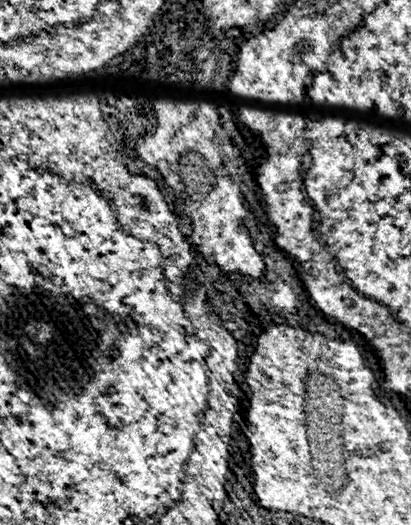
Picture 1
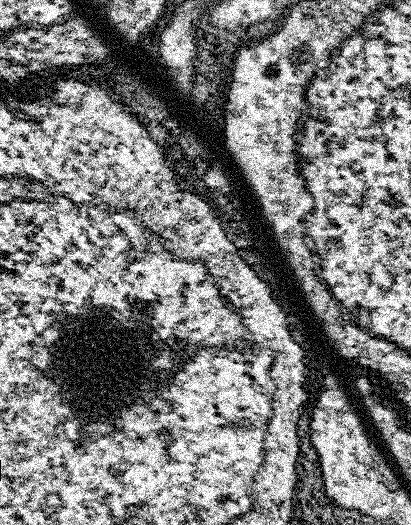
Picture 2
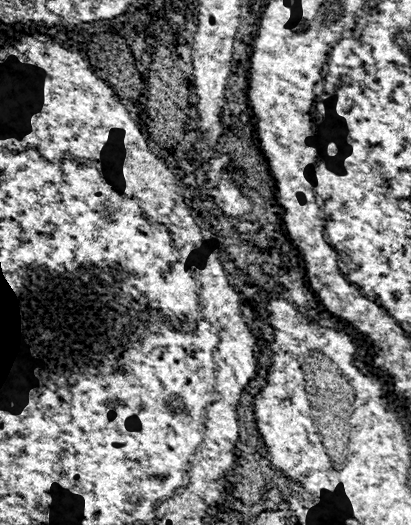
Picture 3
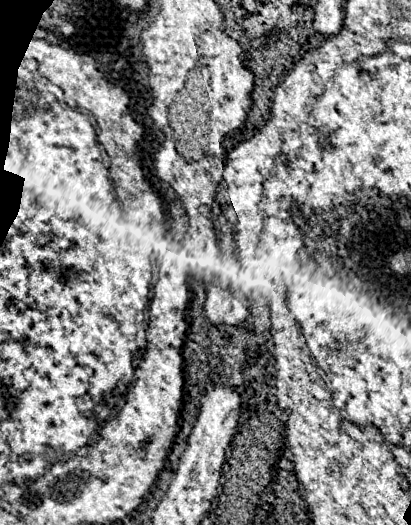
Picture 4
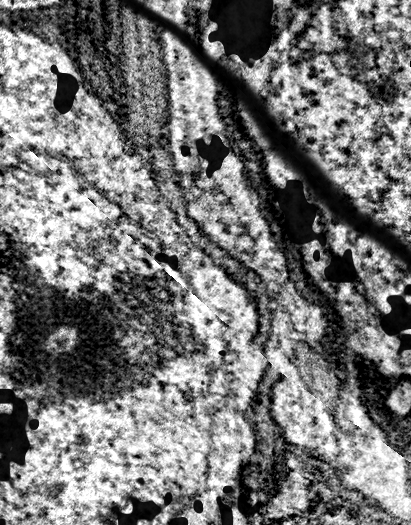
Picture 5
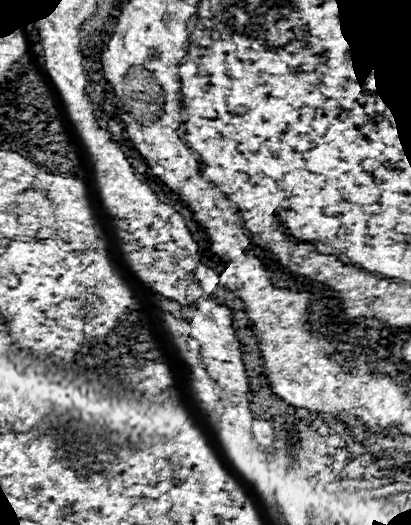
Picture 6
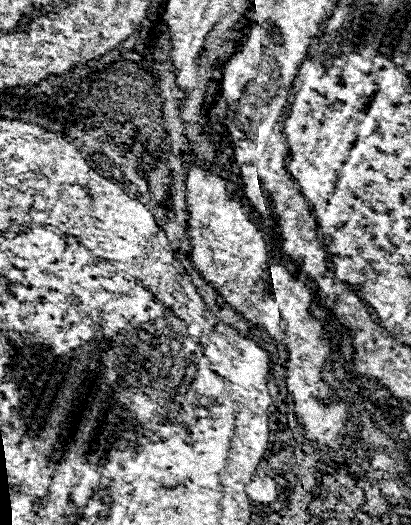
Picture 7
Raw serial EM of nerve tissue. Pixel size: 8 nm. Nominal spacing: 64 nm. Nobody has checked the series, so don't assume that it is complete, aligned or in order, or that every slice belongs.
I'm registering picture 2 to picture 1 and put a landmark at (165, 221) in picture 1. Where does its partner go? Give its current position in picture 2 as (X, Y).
(217, 241)

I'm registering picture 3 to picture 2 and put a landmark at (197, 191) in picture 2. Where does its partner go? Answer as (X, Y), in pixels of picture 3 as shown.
(167, 166)

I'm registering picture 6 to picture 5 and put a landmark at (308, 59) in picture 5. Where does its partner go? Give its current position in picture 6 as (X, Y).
(210, 47)

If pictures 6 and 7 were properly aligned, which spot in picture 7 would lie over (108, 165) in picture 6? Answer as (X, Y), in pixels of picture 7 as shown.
(207, 173)

